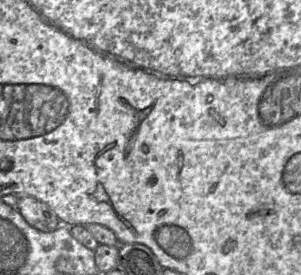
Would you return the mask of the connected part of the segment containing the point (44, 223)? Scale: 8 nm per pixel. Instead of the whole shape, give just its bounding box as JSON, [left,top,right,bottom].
[16,196,61,232]

